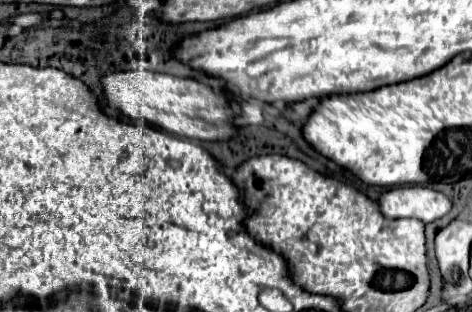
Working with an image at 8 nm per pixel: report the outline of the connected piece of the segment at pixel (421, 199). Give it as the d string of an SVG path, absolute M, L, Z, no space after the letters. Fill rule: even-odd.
M422 185L393 187L378 201L380 201L382 213L390 219L416 217L424 223L432 223L452 211L450 197Z

